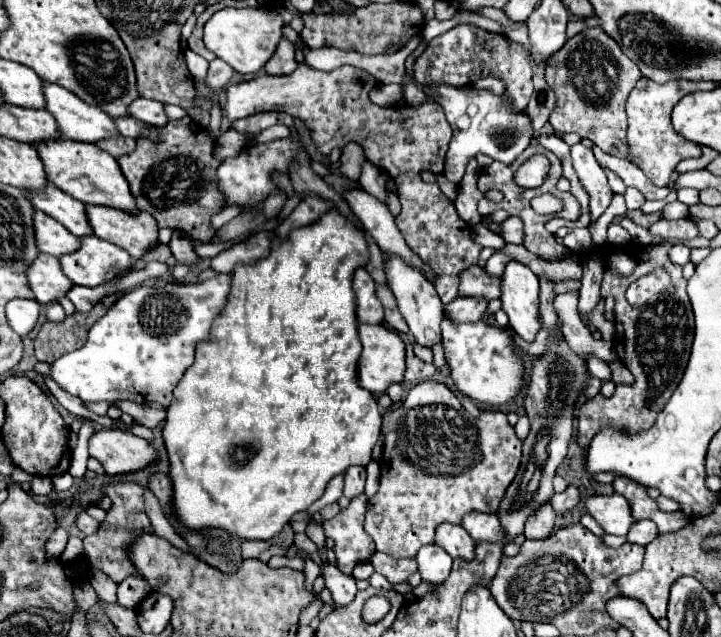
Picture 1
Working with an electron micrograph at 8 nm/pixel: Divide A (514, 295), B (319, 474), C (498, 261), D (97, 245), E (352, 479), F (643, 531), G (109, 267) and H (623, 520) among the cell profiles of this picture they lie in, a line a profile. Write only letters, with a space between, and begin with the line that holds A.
A
B
C
D G
E
F
H

